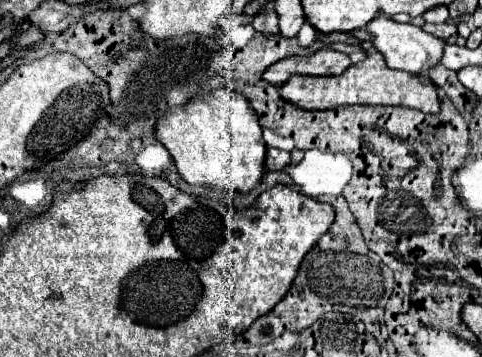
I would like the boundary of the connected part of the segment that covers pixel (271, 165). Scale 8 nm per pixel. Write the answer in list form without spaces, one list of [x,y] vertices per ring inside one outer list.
[[[267,148],[267,158],[265,158],[267,170],[283,170],[289,166],[289,152],[281,152],[277,148]]]

